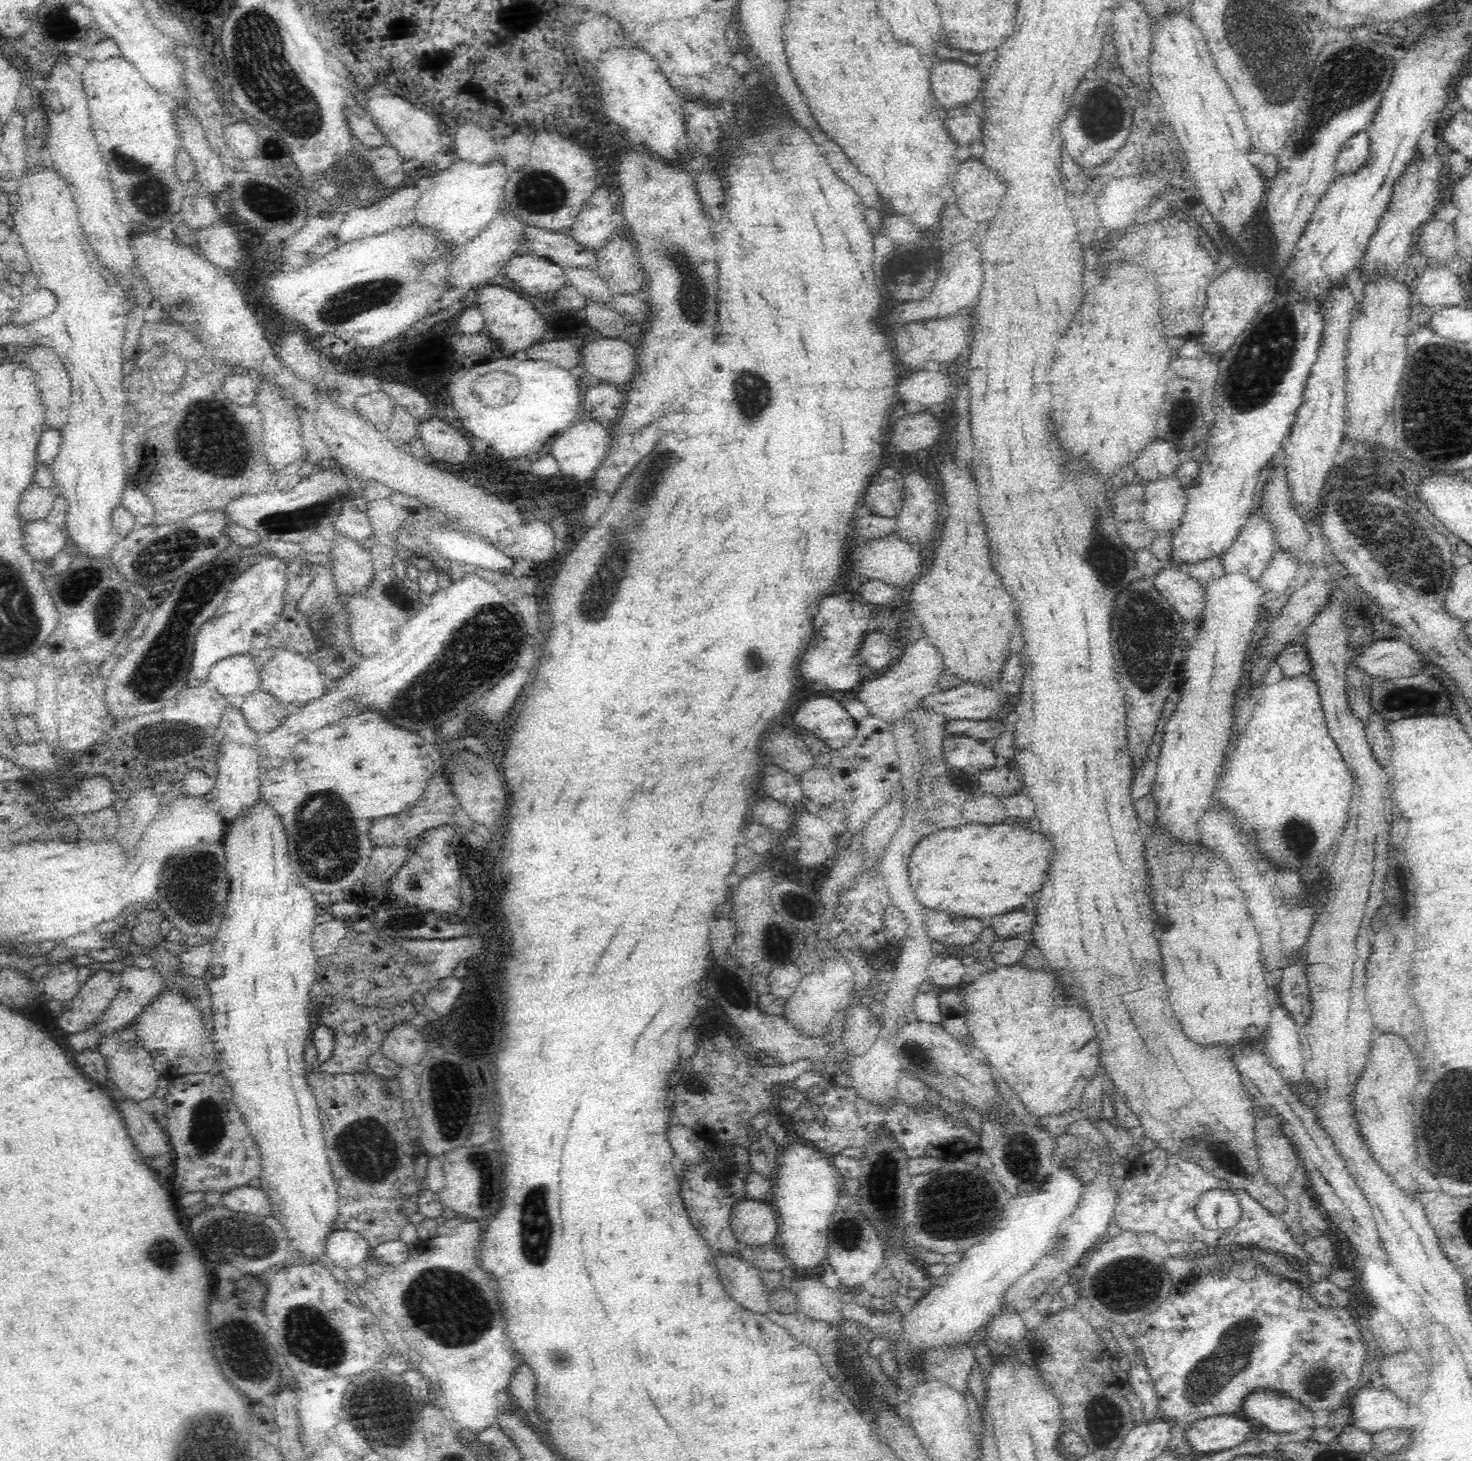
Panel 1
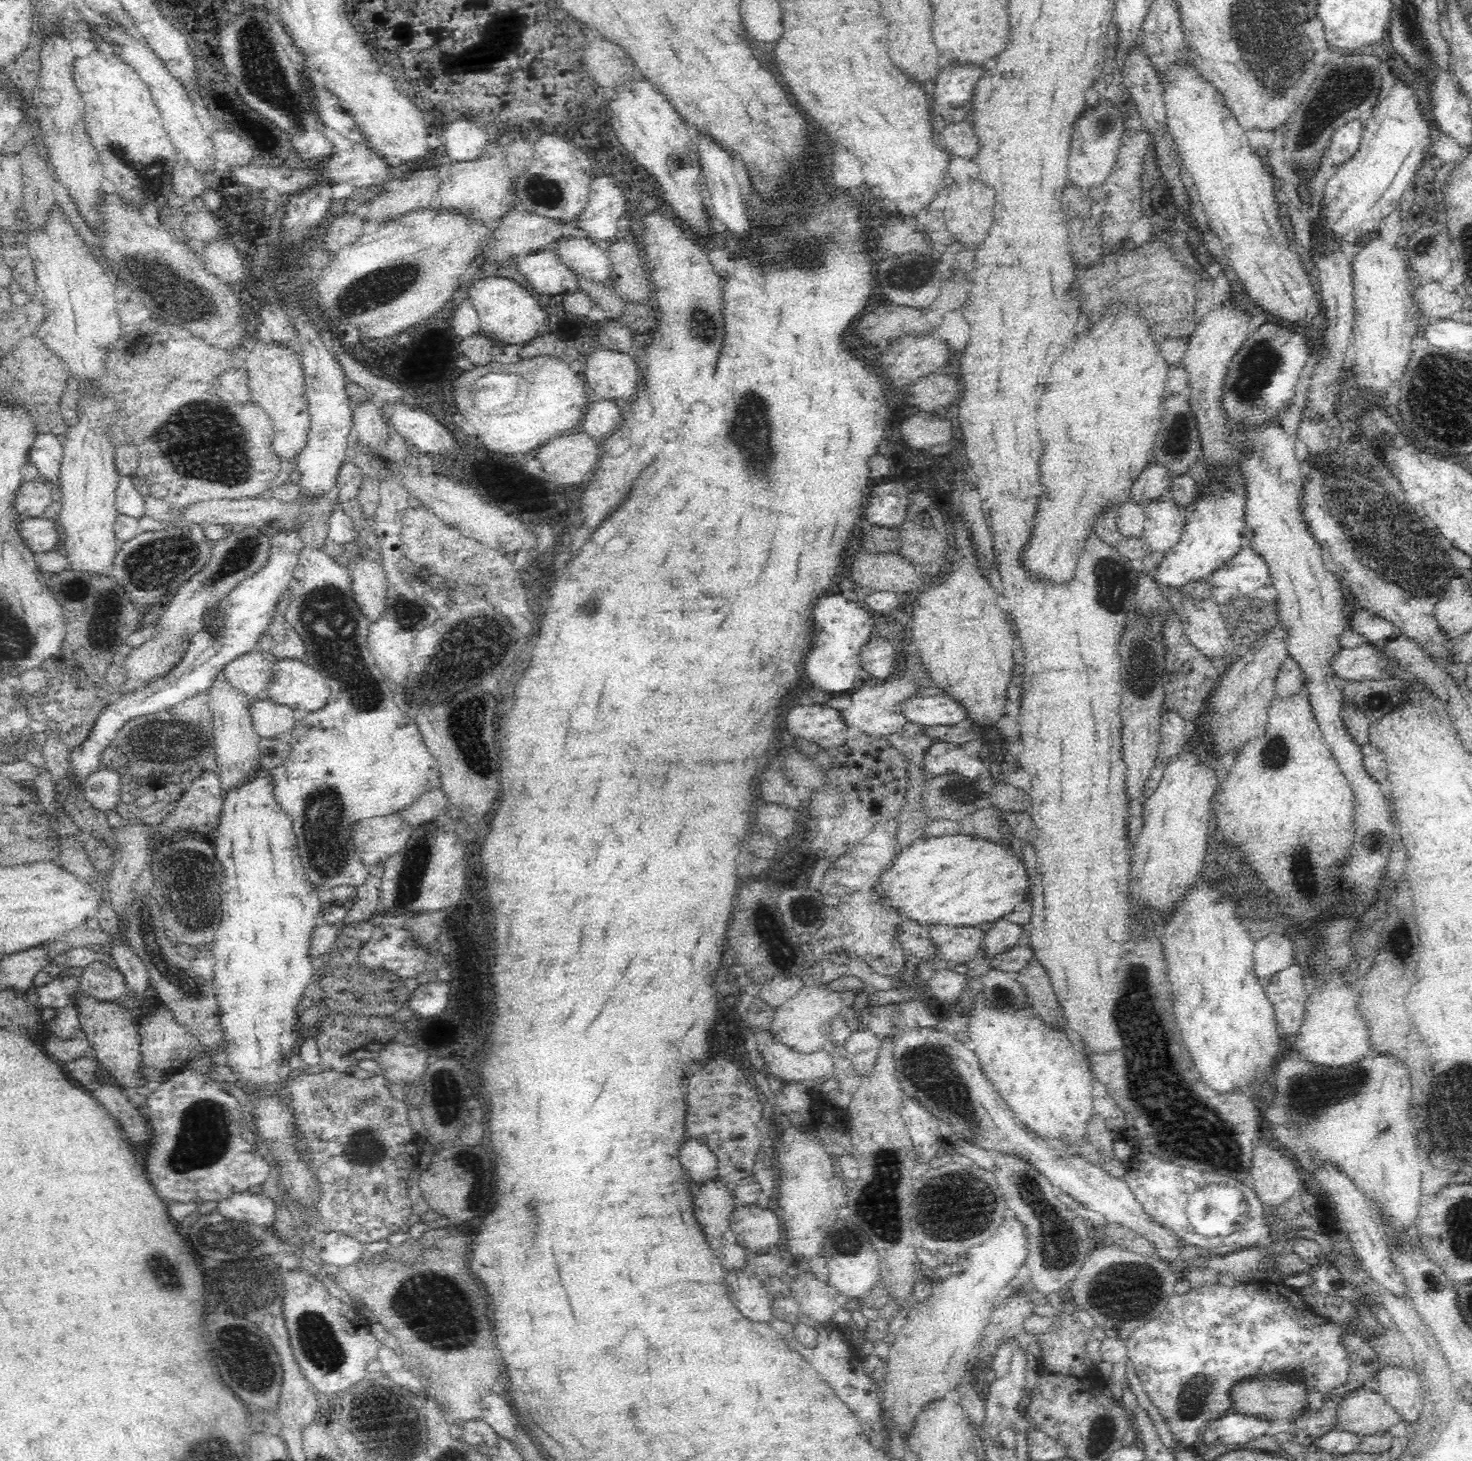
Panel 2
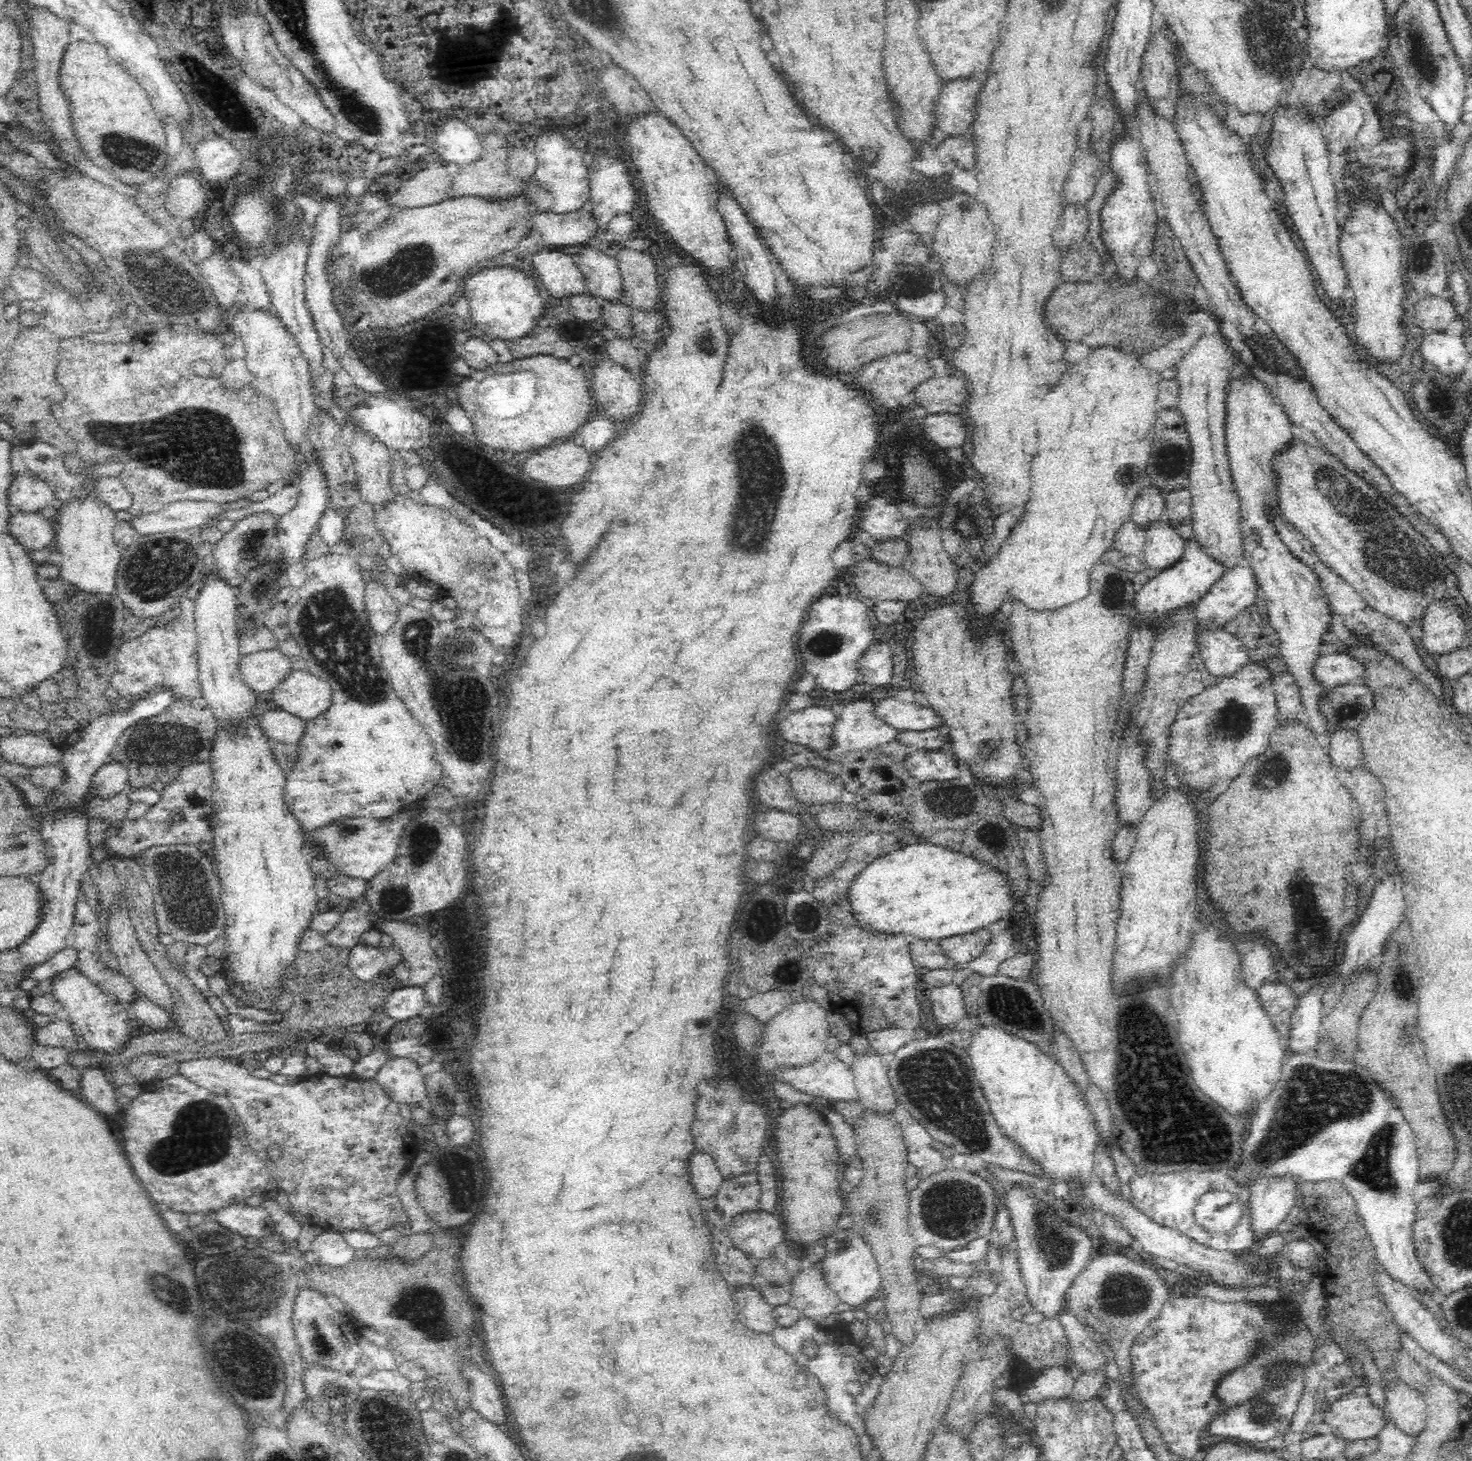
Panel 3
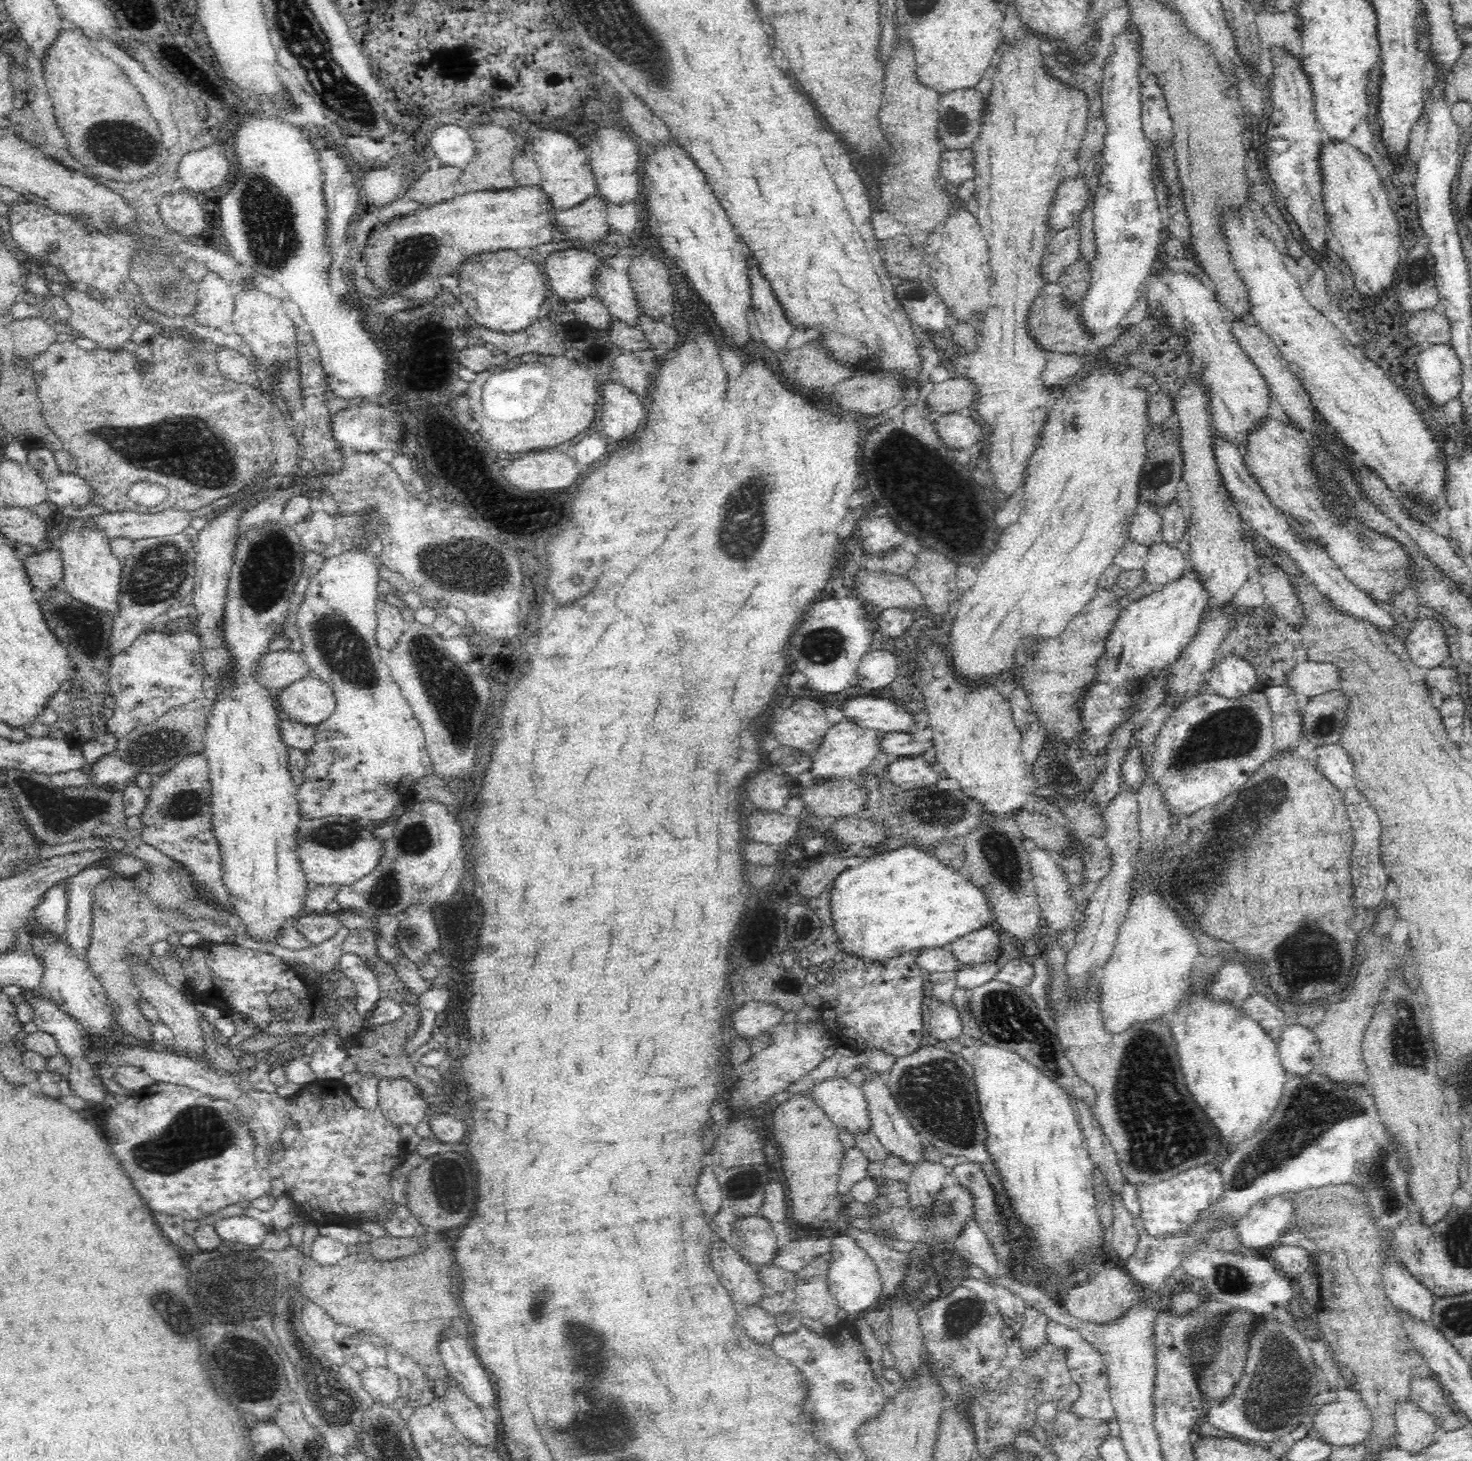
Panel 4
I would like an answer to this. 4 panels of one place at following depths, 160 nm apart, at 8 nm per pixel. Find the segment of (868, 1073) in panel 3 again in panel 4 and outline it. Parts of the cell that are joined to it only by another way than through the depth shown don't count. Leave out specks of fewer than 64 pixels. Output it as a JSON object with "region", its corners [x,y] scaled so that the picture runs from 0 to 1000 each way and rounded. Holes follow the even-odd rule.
{"region":[[[592,734],[590,738],[587,738],[586,745],[590,762],[591,774],[594,775],[605,790],[613,793],[615,797],[621,797],[628,795],[628,784],[624,780],[624,775],[620,771],[620,769],[614,764],[613,760],[609,756],[609,752],[603,743],[601,743],[603,736]]]}

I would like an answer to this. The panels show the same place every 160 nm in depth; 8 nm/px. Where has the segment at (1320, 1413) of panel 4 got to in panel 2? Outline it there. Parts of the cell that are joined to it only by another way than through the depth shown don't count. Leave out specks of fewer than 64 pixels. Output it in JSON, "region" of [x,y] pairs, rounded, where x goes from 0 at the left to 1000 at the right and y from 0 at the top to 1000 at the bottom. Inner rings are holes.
{"region":[[[931,947],[916,953],[908,962],[908,969],[909,969],[908,979],[912,977],[925,984],[942,980],[953,972],[952,969],[948,966],[948,963],[943,960],[942,956]]]}

